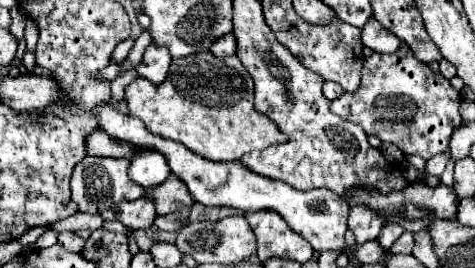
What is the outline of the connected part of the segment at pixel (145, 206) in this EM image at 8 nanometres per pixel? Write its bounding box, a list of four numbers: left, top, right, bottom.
[102,197,156,229]

